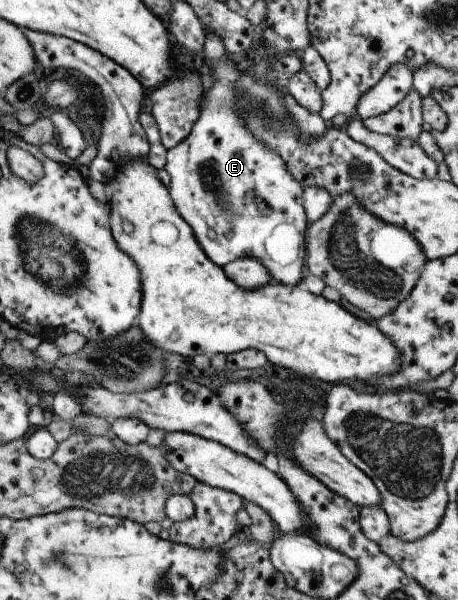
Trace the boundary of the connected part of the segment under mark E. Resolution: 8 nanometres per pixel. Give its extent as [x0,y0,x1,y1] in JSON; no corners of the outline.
[165,29,307,287]

